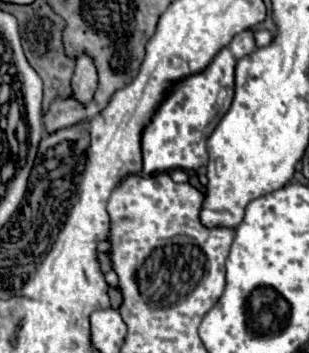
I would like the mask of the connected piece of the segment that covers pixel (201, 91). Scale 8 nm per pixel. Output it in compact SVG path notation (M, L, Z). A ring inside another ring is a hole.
M250 30L232 38L228 46L224 46L214 60L206 66L206 70L188 76L176 82L166 96L166 100L156 110L150 126L146 126L142 134L142 154L144 154L144 176L162 174L170 170L198 170L208 164L206 142L214 132L222 116L228 112L228 106L234 98L234 66L242 56L248 56L256 50L254 34Z

